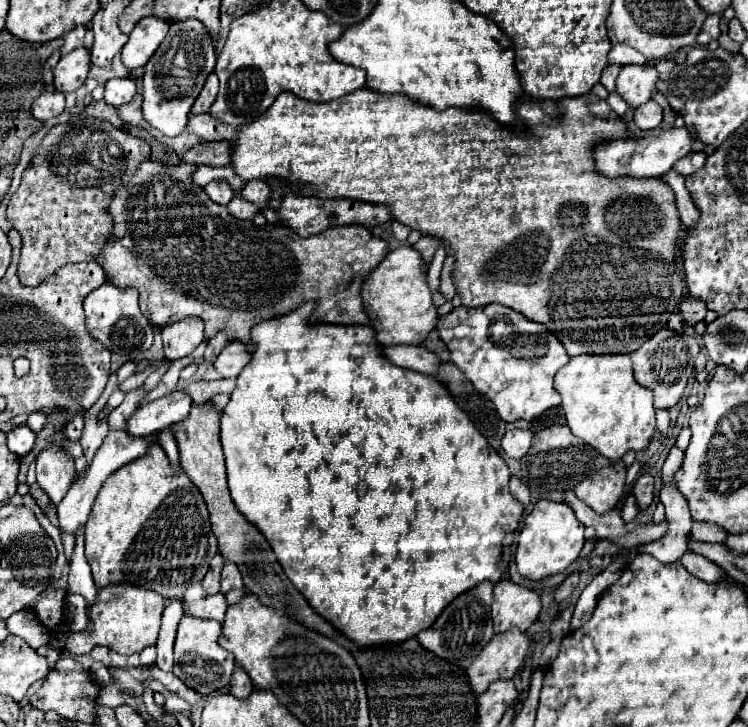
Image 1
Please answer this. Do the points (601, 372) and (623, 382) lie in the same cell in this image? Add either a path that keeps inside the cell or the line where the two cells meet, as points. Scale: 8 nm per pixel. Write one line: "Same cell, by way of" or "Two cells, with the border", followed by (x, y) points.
Same cell, by way of (611, 378)

